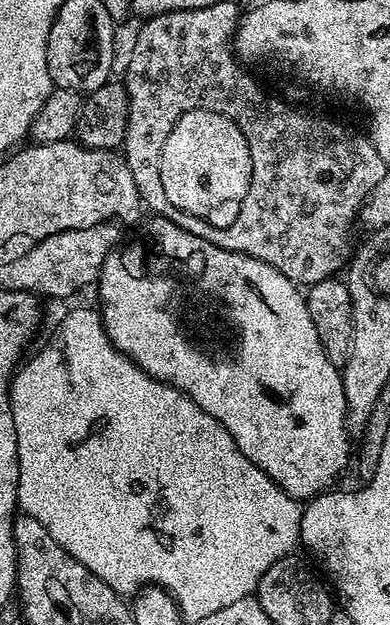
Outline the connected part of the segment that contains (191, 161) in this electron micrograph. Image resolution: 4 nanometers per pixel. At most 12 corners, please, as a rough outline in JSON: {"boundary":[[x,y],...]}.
{"boundary":[[185,113],[160,180],[191,217],[240,204],[253,162],[225,114]]}

